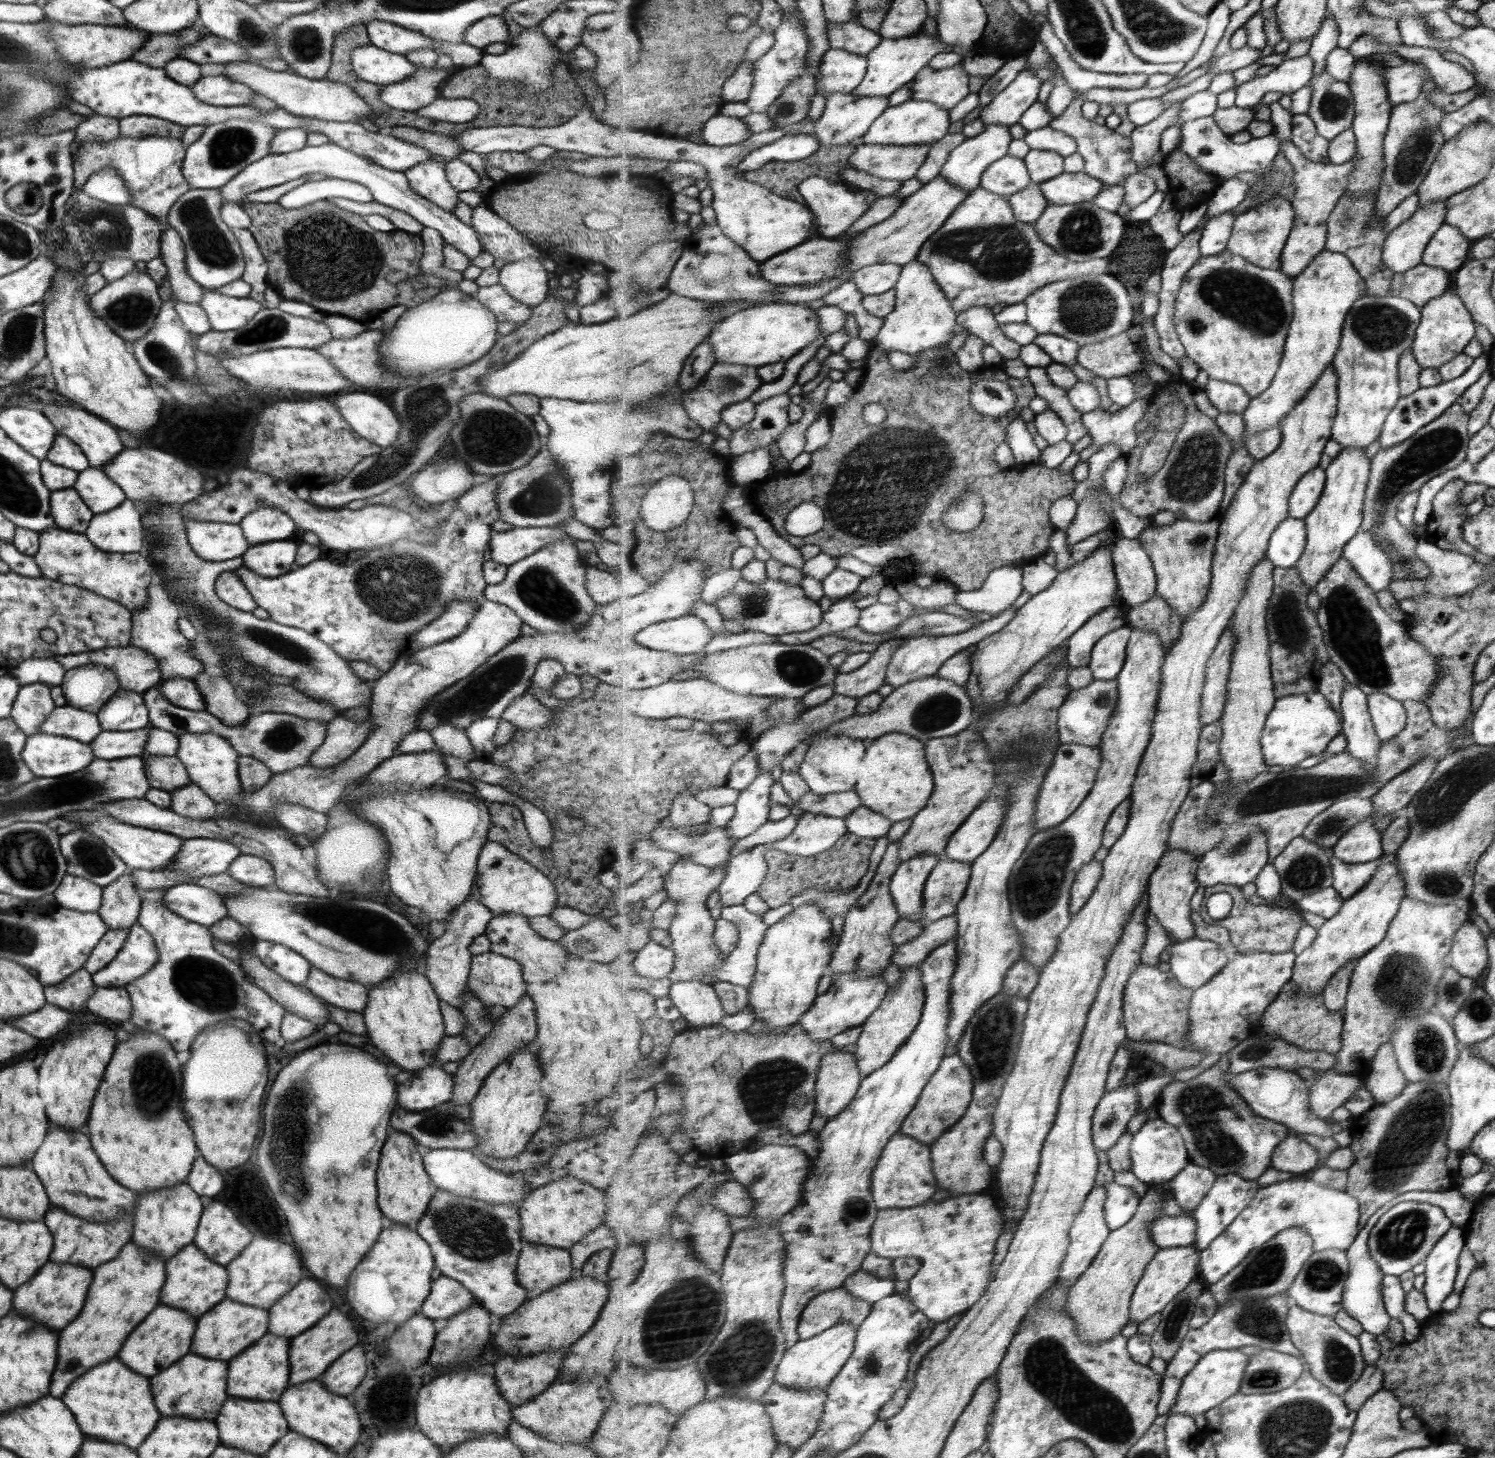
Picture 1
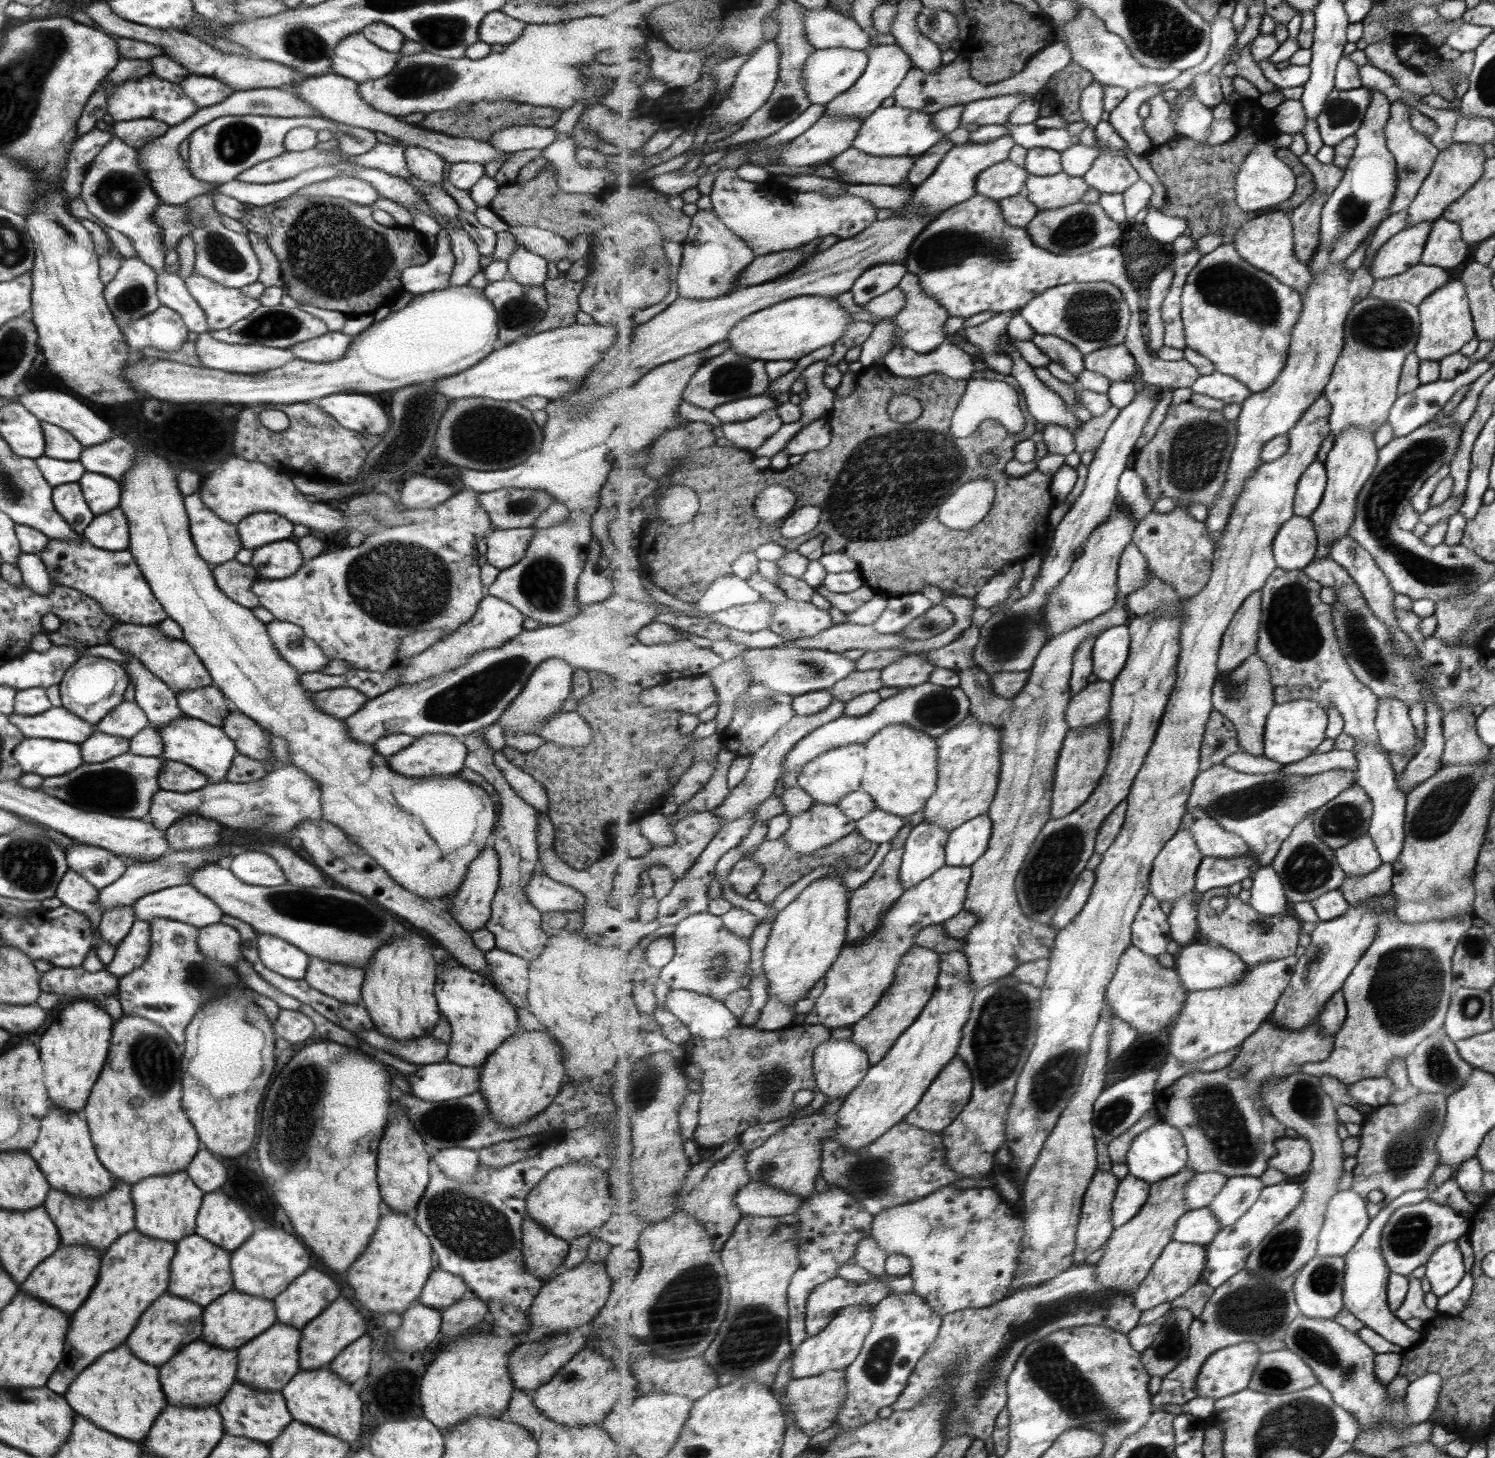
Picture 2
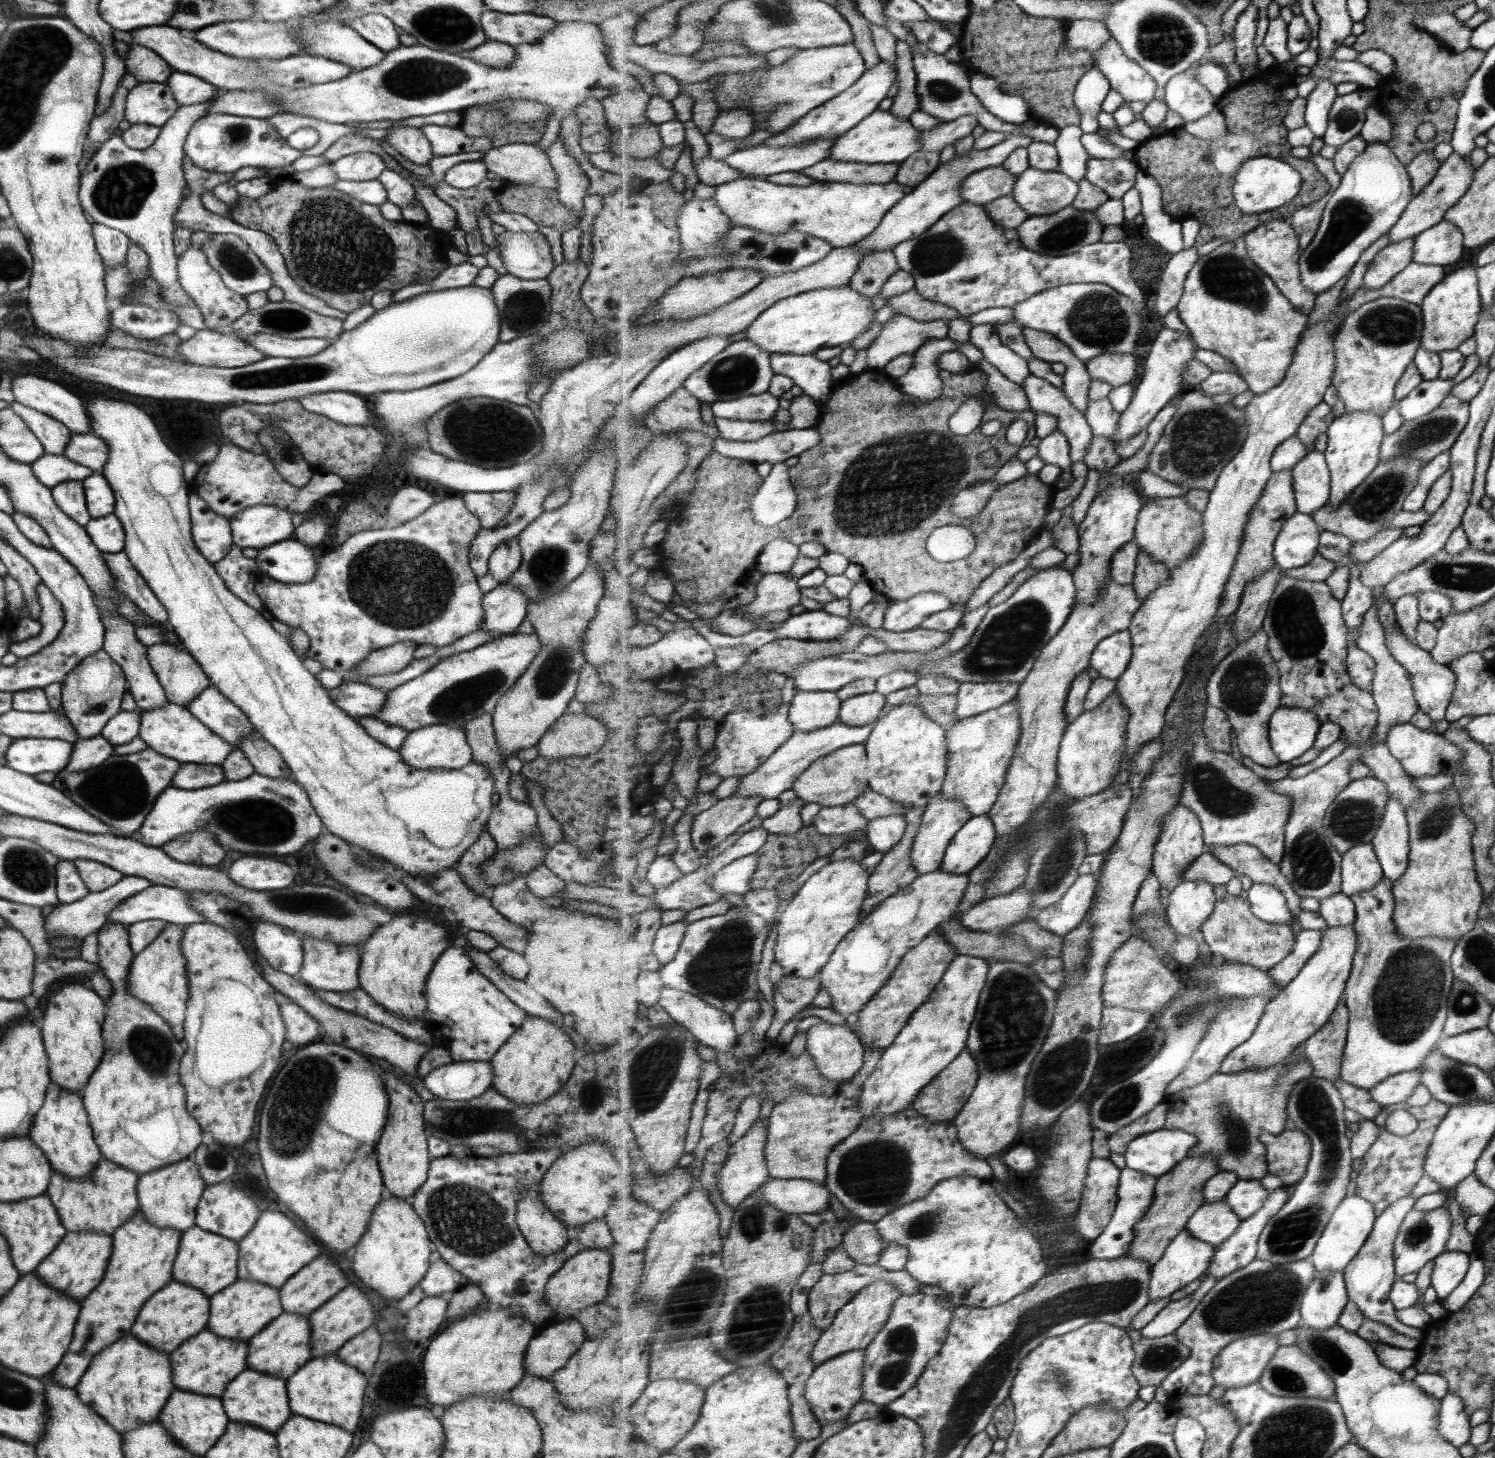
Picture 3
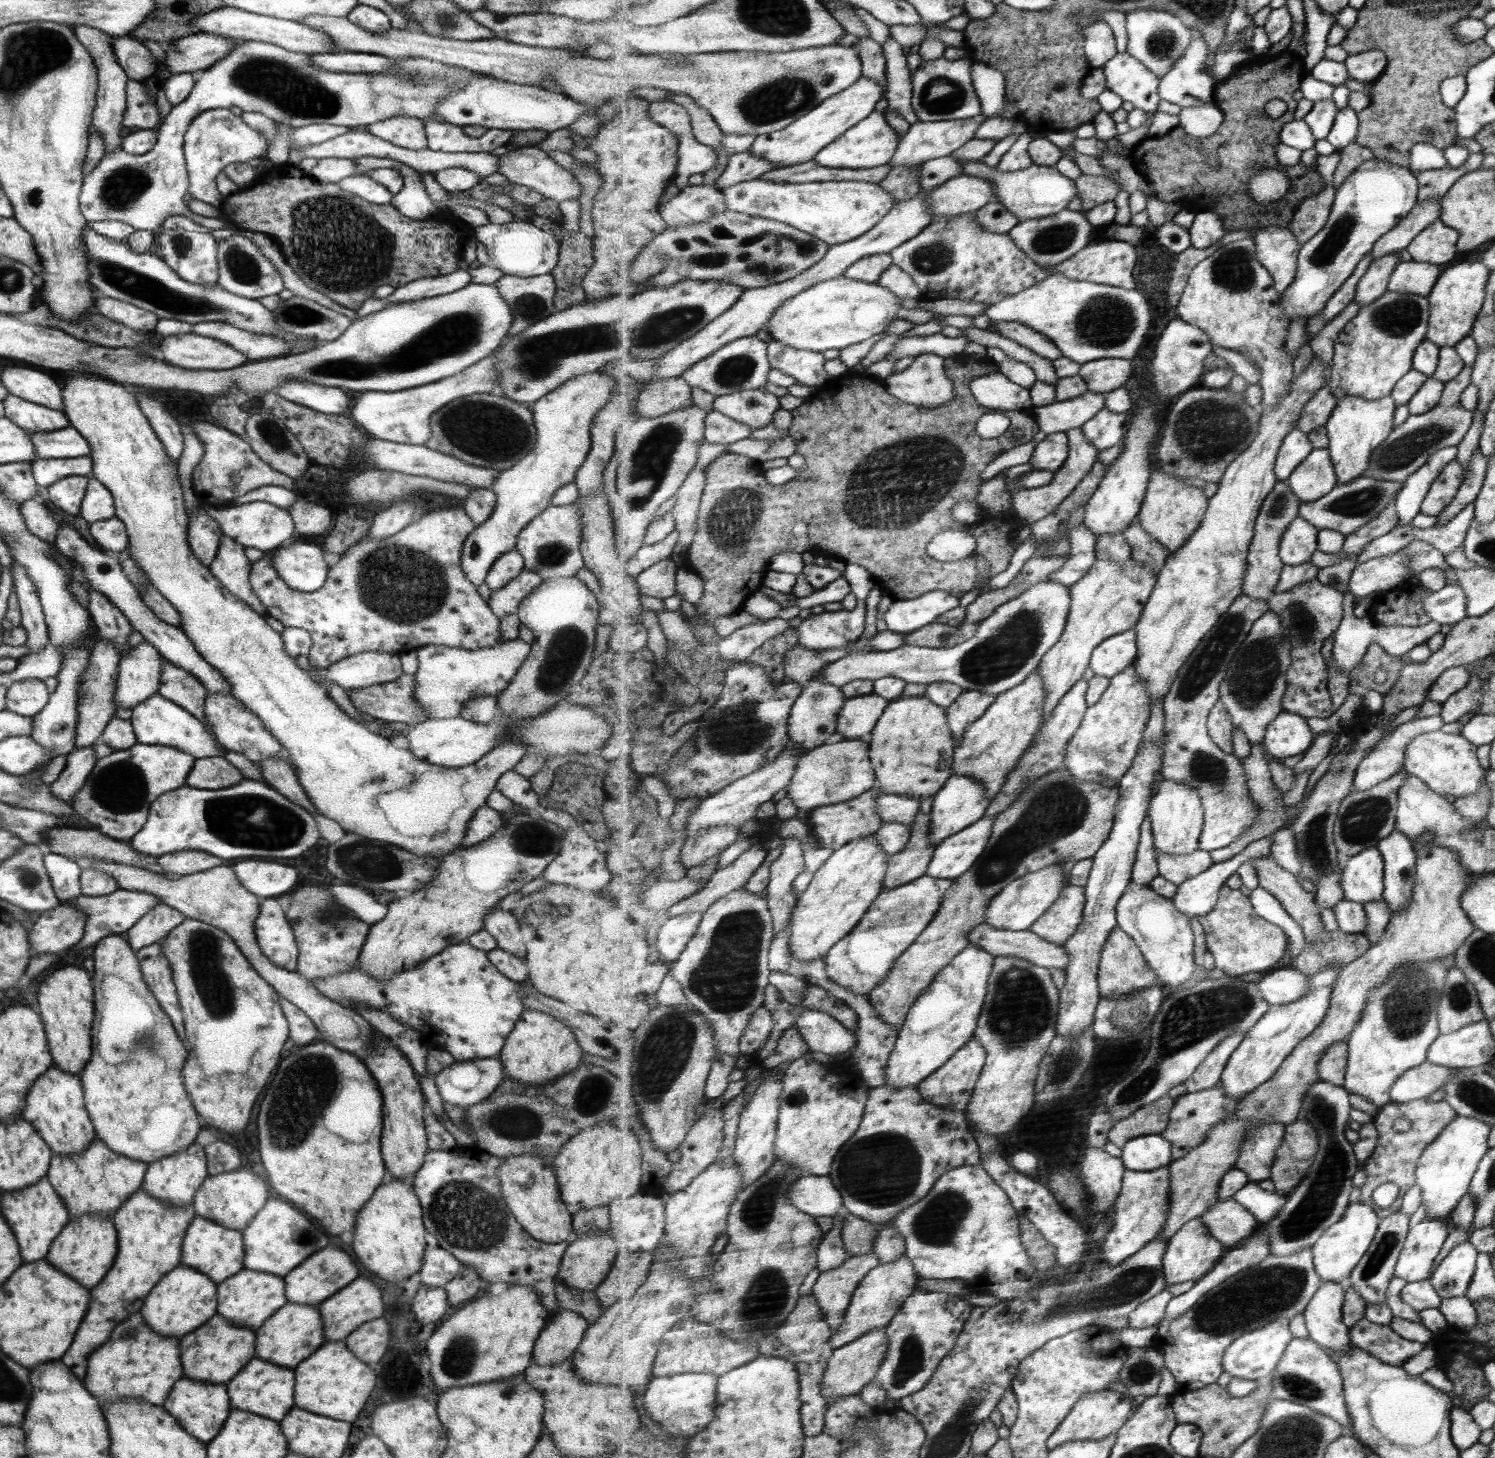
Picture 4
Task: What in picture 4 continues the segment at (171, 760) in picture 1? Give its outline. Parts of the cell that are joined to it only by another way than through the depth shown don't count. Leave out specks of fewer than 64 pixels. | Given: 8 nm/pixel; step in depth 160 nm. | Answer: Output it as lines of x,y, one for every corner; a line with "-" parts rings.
223,756
213,758
195,759
193,768
189,770
185,785
198,790
220,790
235,786
243,780
239,771
230,766

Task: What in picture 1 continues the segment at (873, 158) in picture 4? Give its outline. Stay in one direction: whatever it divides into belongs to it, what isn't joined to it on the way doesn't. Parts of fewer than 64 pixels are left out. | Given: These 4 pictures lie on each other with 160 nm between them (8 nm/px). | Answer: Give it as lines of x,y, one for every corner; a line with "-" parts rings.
911,99
899,106
890,106
872,124
863,137
867,144
882,145
932,145
949,134
952,119
950,111
934,102

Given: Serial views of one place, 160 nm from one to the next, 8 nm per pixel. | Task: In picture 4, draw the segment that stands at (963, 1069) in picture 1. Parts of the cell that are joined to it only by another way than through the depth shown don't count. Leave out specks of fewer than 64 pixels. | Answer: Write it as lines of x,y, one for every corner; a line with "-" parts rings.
973,1038
968,1045
958,1050
939,1070
936,1070
931,1077
927,1077
918,1085
923,1098
939,1106
966,1110
972,1100
977,1081
984,1069
988,1050

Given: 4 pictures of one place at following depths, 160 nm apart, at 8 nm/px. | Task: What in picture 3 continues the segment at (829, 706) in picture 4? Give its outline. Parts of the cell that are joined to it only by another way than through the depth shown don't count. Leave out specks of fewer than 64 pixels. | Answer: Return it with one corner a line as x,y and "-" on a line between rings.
799,691
792,700
791,721
803,732
831,726
840,718
842,701
836,692

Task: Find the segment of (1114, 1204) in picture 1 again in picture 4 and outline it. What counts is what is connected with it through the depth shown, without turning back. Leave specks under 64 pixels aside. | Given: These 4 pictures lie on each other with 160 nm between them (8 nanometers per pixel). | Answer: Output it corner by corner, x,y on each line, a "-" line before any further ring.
1171,1168
1153,1171
1127,1170
1124,1174
1122,1193
1116,1200
1112,1211
1112,1231
1104,1240
1104,1263
1111,1266
1123,1264
1127,1258
1133,1257
1143,1250
1149,1242
1161,1236
1161,1231
1166,1225
1170,1213

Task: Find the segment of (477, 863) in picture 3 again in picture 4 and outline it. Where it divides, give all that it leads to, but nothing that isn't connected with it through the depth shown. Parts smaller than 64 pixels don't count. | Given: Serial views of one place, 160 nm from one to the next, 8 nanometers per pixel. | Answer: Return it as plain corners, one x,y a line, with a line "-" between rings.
486,805
474,812
465,828
465,837
460,847
473,846
489,839
497,829
501,828
501,814

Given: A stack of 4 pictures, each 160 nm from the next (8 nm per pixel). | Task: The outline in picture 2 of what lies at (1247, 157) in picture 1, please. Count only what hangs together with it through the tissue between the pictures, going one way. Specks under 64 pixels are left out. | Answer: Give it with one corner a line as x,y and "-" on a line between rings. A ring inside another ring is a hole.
1195,93
1177,95
1175,104
1171,107
1179,111
1175,132
1199,143
1205,143
1215,120
1213,108
1207,108
-
1273,132
1269,138
1257,142
1249,158
1241,164
1241,170
1237,172
1237,206
1251,212
1251,210
1269,210
1271,206
1275,207
1281,202
1288,201
1297,186
1297,175
1294,170
1281,160
1277,152
1282,148
1290,148
1293,144
1293,134

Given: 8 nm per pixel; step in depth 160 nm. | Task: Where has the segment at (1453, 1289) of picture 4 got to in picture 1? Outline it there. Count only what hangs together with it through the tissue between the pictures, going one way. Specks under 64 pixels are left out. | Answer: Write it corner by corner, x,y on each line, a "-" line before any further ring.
1451,1226
1434,1246
1425,1265
1423,1296
1431,1314
1442,1312
1445,1297
1452,1292
1456,1281
1457,1260
1464,1246
1465,1228

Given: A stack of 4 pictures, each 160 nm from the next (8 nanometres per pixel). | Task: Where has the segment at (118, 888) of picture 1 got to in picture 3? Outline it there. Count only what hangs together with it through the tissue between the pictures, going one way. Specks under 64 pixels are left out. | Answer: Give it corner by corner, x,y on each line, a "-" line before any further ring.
109,921
96,933
97,966
112,986
111,996
104,999
106,1016
101,1038
117,1044
117,1050
104,1049
101,1064
85,1083
81,1100
102,1158
140,1175
190,1158
201,1144
202,1130
187,1114
183,1088
177,1080
184,1043
173,1037
161,1017
126,990
128,968
134,957
126,926

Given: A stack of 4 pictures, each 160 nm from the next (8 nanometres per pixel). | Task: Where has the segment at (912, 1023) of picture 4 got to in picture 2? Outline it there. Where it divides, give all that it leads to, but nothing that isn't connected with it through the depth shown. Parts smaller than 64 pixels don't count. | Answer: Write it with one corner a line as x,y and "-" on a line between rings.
963,951
940,955
940,977
932,1000
920,1017
901,1034
885,1058
872,1065
860,1085
843,1098
844,1103
836,1113
838,1117
834,1139
849,1150
864,1149
899,1125
916,1108
944,1066
958,1055
977,992
972,987
968,955

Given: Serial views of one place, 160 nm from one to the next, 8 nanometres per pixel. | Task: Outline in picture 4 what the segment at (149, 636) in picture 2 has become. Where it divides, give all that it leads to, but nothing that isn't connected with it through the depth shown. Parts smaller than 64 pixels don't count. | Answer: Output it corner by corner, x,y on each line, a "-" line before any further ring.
162,657
160,661
157,694
180,706
206,725
203,712
204,698
208,693
206,688
190,672
175,666

